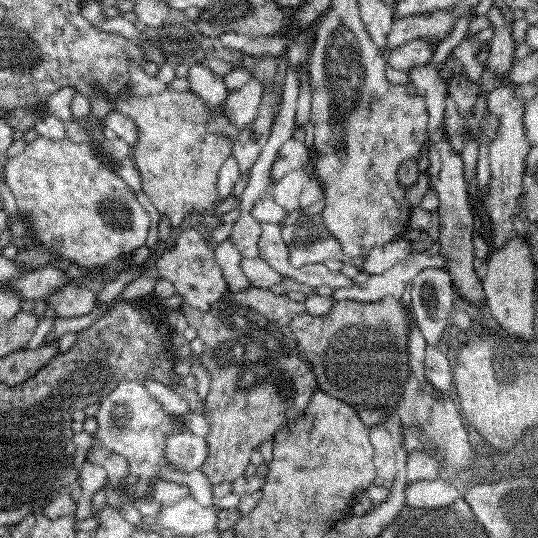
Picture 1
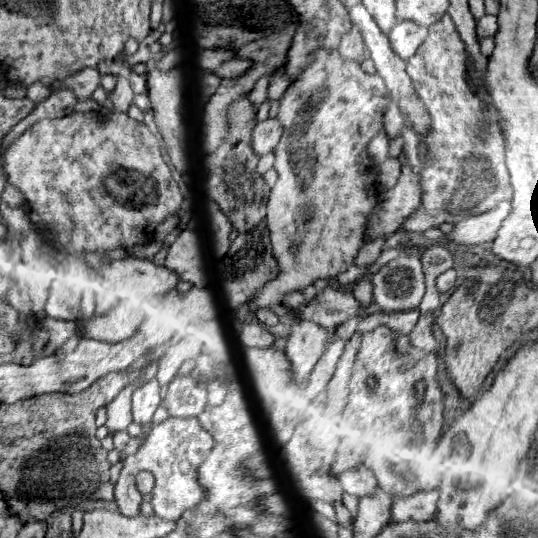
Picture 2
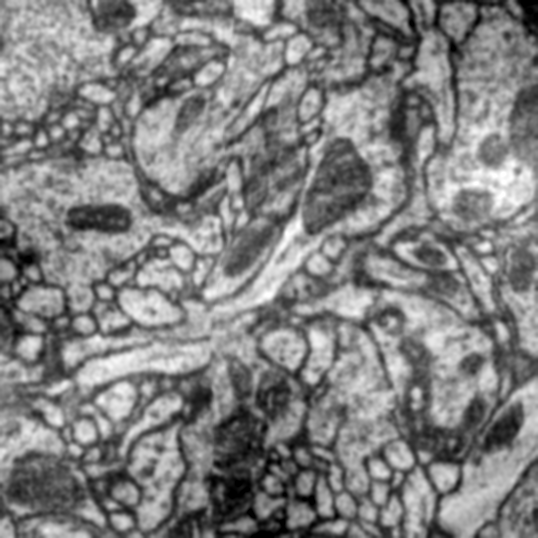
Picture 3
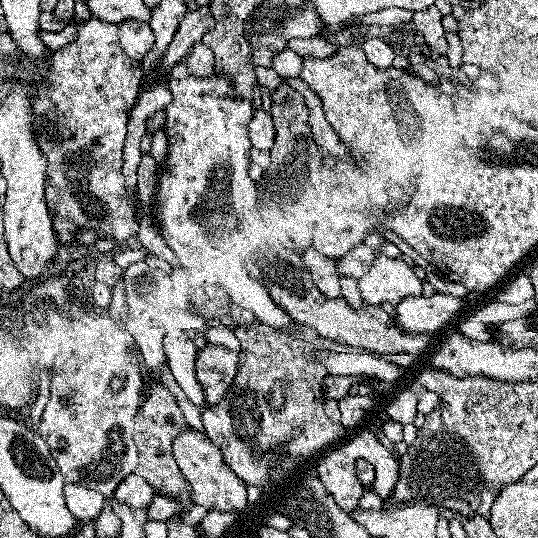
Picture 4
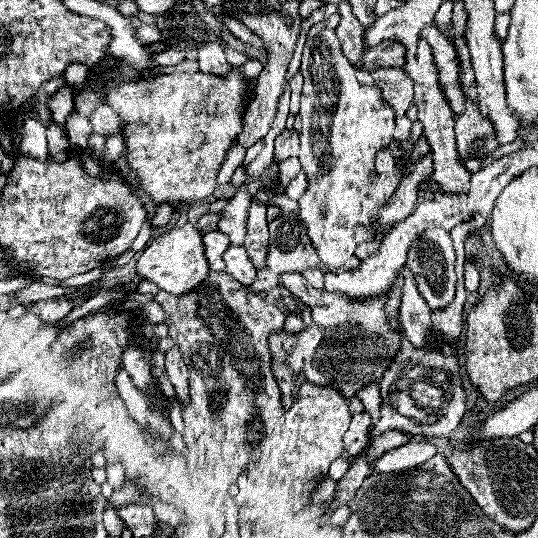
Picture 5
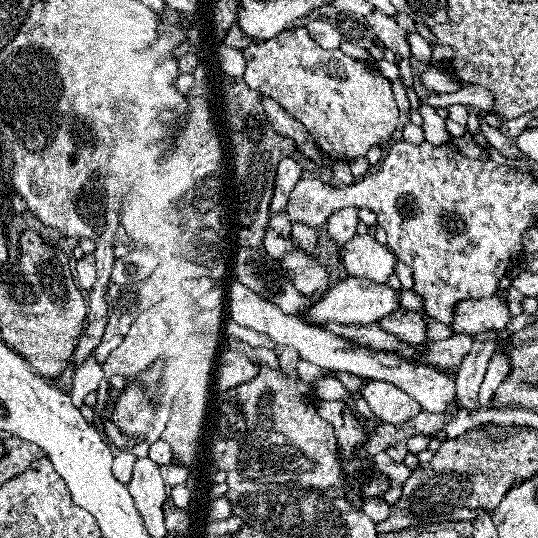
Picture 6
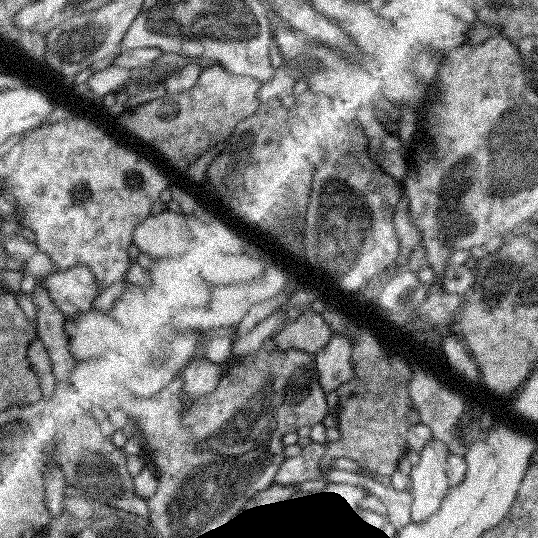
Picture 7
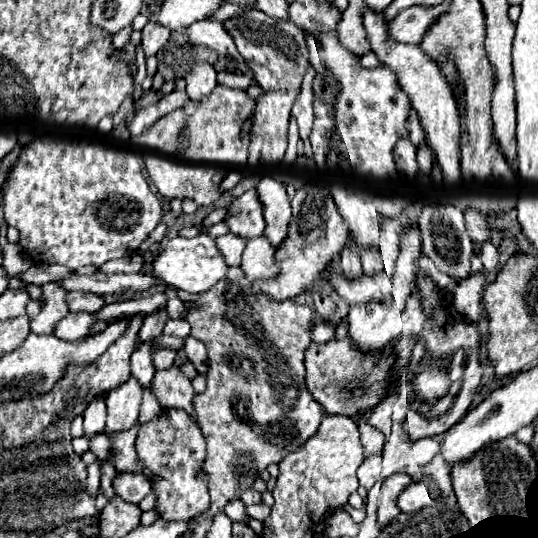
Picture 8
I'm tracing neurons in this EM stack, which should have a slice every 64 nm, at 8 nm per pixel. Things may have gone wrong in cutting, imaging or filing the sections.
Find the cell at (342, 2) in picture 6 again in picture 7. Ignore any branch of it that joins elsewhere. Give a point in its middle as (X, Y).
(133, 58)

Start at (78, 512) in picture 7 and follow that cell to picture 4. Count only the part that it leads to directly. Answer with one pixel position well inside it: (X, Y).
(415, 526)

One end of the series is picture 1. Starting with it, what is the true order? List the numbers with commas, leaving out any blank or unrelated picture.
1, 5, 8, 2, 4, 3, 6, 7

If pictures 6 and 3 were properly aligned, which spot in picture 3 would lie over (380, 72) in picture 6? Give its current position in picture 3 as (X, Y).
(152, 99)

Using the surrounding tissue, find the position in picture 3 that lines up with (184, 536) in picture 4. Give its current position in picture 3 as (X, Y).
(351, 482)

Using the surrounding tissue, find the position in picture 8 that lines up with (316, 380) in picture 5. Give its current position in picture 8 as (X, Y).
(329, 417)

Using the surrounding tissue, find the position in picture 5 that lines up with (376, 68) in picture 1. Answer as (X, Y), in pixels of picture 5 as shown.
(349, 76)

